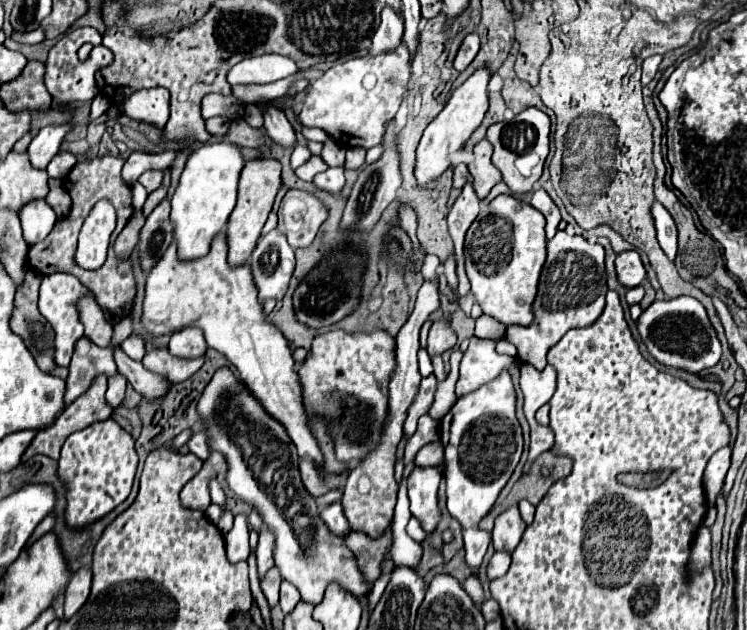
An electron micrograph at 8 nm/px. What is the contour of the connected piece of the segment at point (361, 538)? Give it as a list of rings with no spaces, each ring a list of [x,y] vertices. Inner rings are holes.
[[[387,528],[387,532],[377,540],[359,532],[349,532],[343,536],[343,542],[355,554],[365,582],[373,584],[381,574],[379,564],[387,556],[387,546],[391,544],[391,528]]]

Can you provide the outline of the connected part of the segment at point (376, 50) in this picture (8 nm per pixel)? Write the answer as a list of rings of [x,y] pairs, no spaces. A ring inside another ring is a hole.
[[[383,8],[379,30],[373,36],[369,54],[385,54],[403,44],[403,18],[391,8]]]

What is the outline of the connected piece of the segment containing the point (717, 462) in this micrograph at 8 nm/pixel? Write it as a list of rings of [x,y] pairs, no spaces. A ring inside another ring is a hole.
[[[725,446],[709,458],[705,474],[703,474],[705,494],[707,494],[707,516],[711,518],[715,518],[715,498],[721,494],[721,486],[729,470],[729,460],[731,460],[731,448]]]

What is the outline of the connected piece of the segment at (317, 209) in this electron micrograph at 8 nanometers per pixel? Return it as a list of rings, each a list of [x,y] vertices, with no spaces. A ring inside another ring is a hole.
[[[289,190],[279,206],[277,230],[285,234],[293,248],[309,246],[325,222],[327,210],[313,196],[303,190]]]

